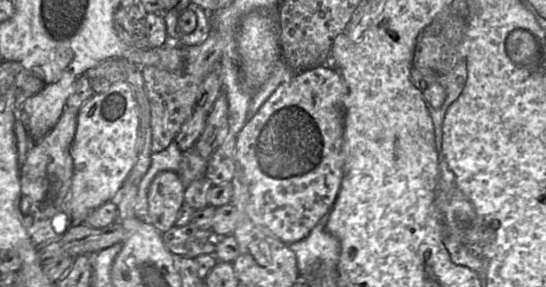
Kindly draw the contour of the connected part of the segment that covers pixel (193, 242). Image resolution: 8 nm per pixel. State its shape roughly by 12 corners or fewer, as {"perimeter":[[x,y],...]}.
{"perimeter":[[191,223],[171,227],[162,238],[173,255],[214,255],[221,239]]}

